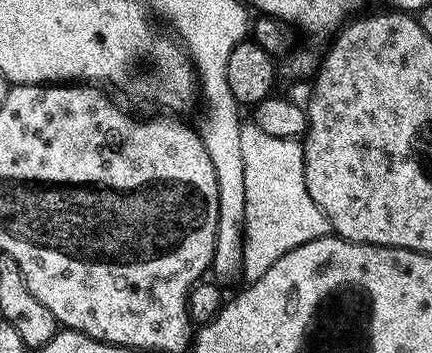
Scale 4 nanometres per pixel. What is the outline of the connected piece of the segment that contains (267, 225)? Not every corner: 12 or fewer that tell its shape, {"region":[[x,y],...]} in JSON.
{"region":[[240,131],[244,280],[323,238],[302,142]]}

